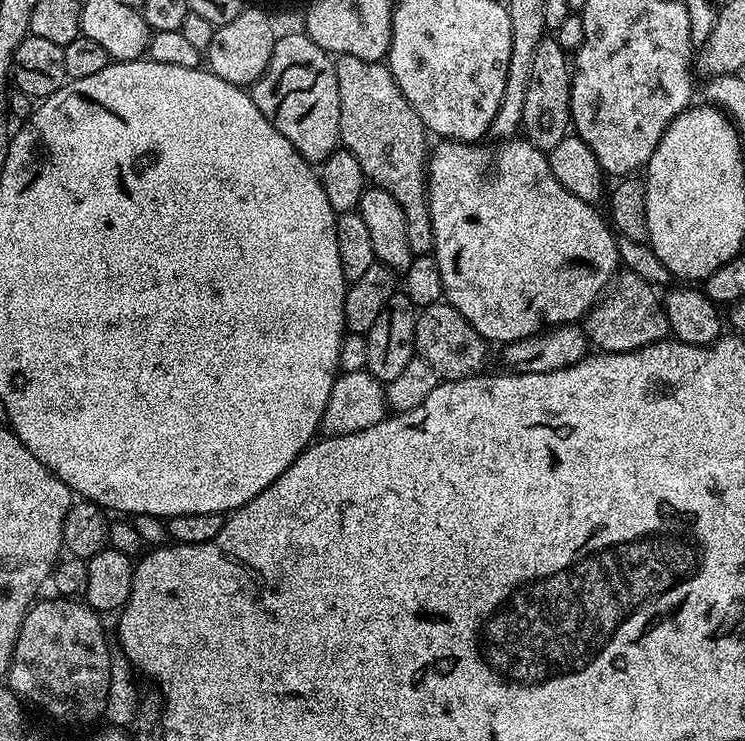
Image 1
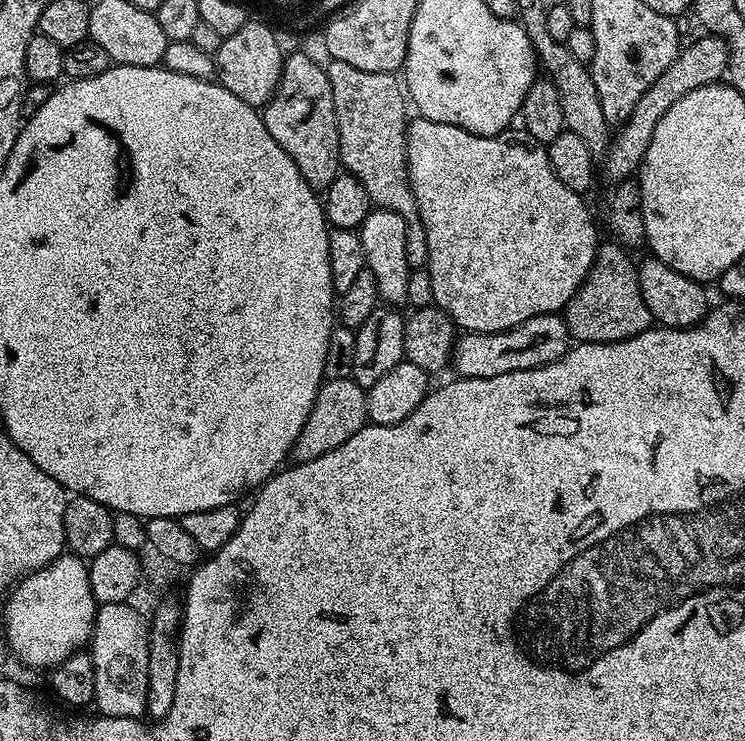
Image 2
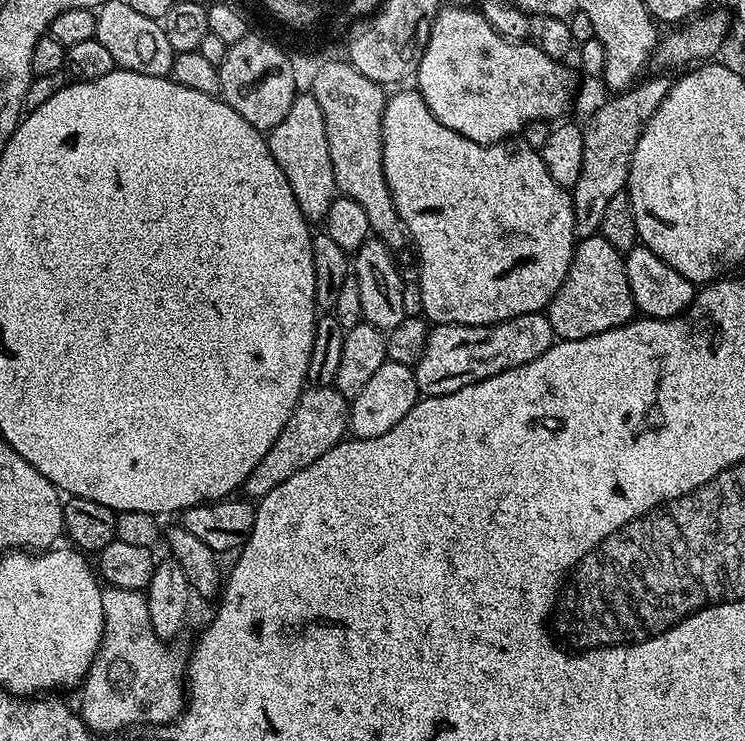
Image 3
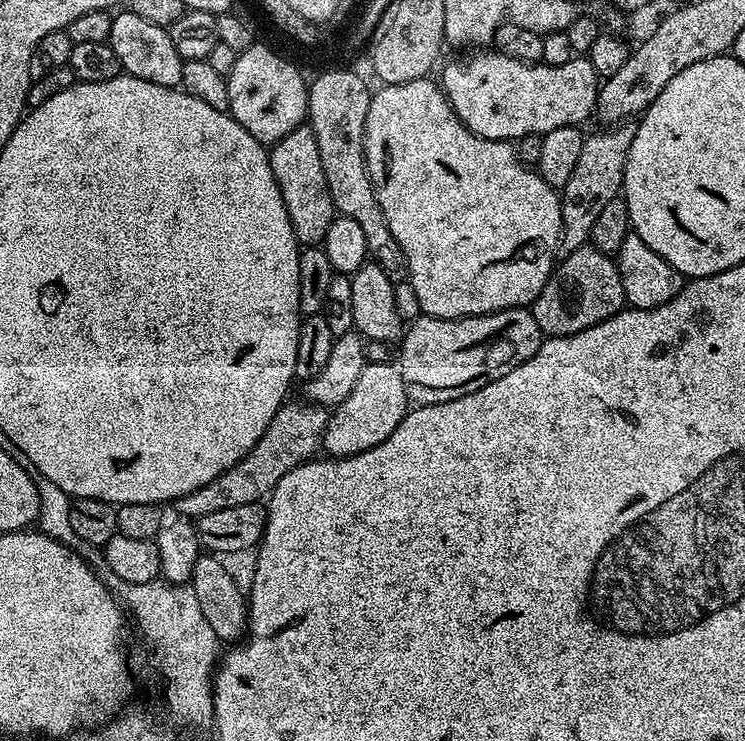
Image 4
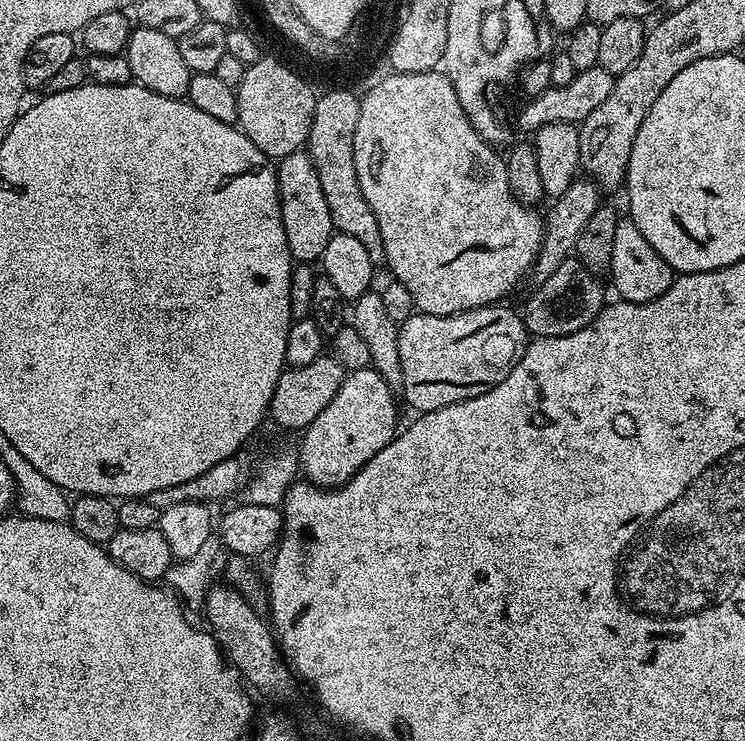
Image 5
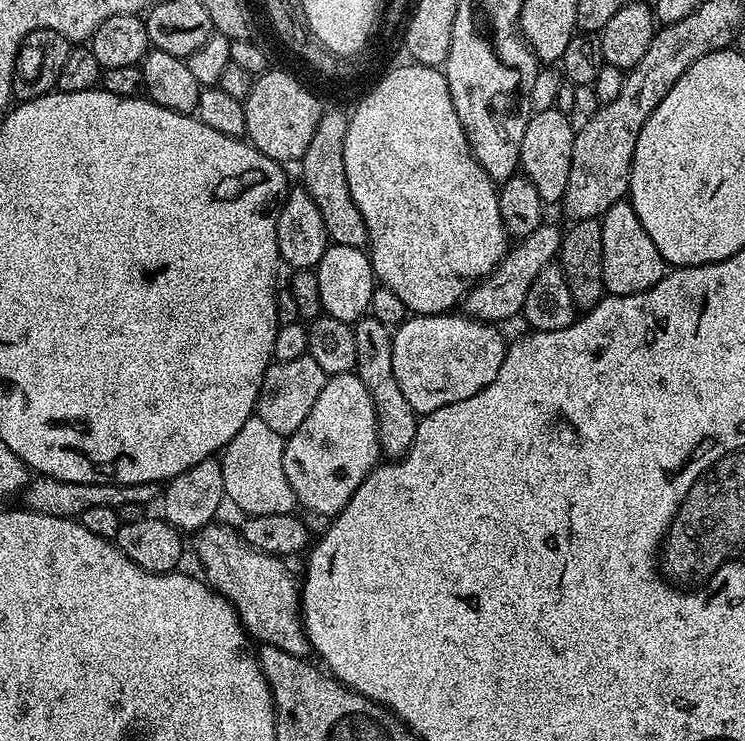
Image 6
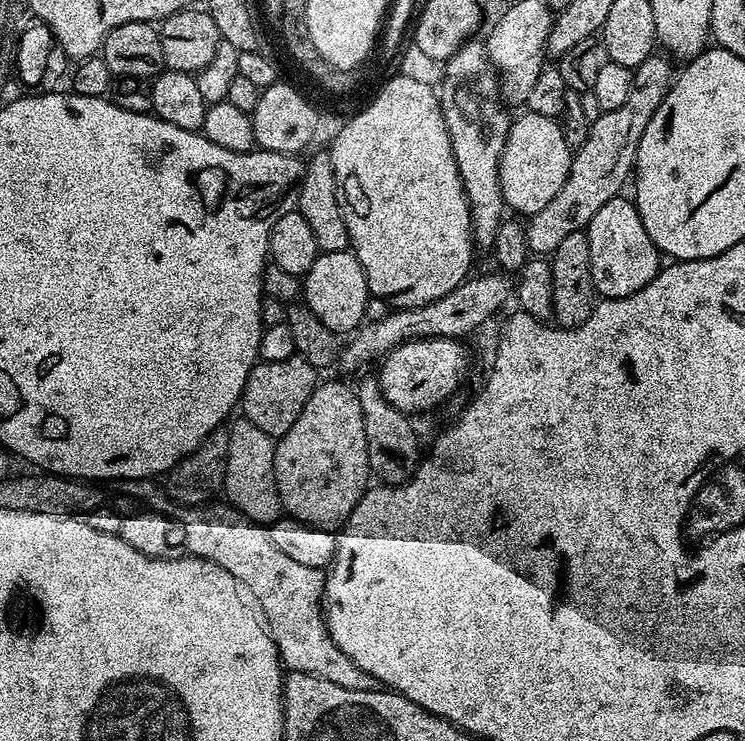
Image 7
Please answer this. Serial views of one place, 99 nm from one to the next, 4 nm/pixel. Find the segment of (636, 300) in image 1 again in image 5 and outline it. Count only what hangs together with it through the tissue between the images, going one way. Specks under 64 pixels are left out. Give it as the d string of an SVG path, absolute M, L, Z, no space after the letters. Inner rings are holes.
M569 258L546 278L546 282L535 285L528 305L522 308L524 324L533 337L565 336L582 330L602 311L606 303L604 288L597 277L589 272L579 260Z

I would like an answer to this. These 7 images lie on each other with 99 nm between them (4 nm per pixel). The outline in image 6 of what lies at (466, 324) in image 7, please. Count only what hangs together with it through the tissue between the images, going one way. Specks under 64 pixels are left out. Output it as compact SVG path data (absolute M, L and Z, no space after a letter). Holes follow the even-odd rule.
M545 222L534 230L534 234L523 237L517 248L509 247L500 260L500 265L483 280L476 281L472 289L462 301L463 315L474 320L483 320L485 324L503 325L503 320L512 320L521 315L526 302L526 294L530 294L530 286L534 286L534 278L542 274L547 264L553 263L560 254L561 229L556 229L551 222Z

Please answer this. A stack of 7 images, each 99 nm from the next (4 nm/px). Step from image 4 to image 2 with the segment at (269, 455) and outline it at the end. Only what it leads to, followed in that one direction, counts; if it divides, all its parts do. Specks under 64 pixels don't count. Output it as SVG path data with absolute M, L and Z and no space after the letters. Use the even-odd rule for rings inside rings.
M350 378L325 380L314 398L314 406L310 410L306 426L302 426L302 434L298 434L298 438L292 443L291 459L296 462L310 462L314 458L322 458L322 454L334 450L334 446L342 446L346 438L354 438L354 434L358 434L358 430L362 430L367 423L366 389Z

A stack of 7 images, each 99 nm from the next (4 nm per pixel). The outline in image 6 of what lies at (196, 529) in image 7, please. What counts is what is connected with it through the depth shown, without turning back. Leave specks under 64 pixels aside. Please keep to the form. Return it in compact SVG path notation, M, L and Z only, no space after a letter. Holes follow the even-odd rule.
M220 523L207 524L194 536L196 556L204 567L207 583L235 606L241 624L253 641L278 646L278 650L286 650L286 654L307 657L310 645L300 615L301 585L284 565L287 563L279 556L271 556L250 546L237 529L235 532Z

